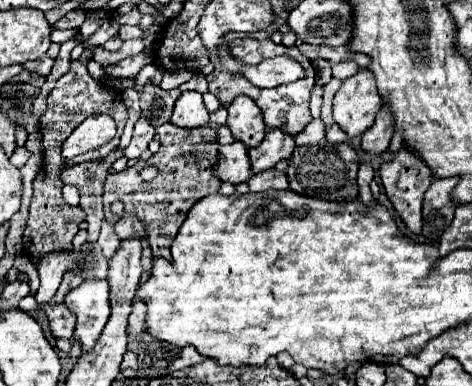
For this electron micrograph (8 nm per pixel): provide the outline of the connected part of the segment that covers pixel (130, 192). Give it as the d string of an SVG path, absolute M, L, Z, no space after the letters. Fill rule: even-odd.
M169 122L157 128L157 136L161 142L159 152L147 160L147 164L153 164L157 168L157 176L151 182L145 182L141 180L139 170L111 172L105 180L103 204L105 204L105 220L109 224L115 224L119 216L109 212L109 204L115 200L125 202L125 212L137 216L145 224L153 256L169 260L171 256L169 248L173 244L173 238L177 236L177 230L181 228L191 206L203 196L219 192L221 180L215 176L215 166L219 162L219 144L217 144L217 130L211 126L179 128Z

